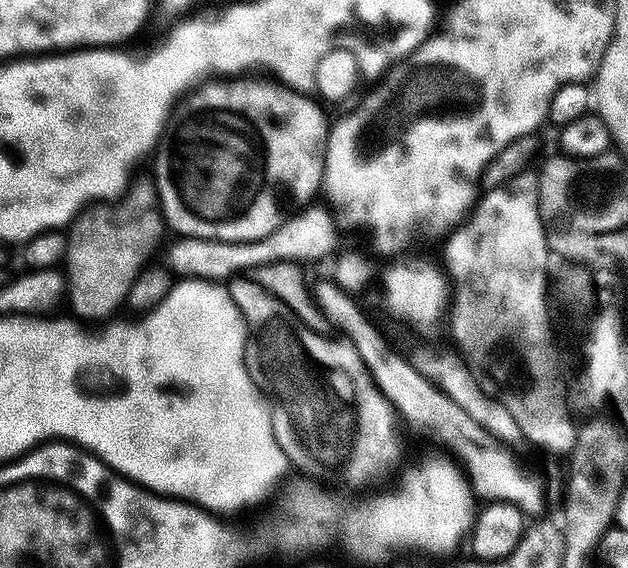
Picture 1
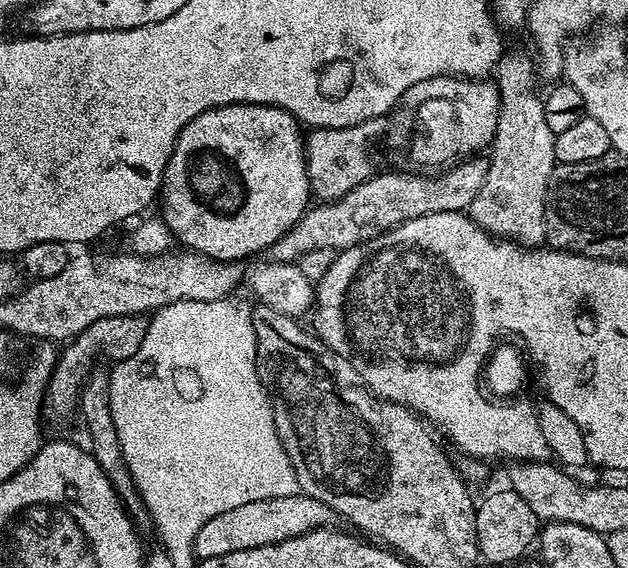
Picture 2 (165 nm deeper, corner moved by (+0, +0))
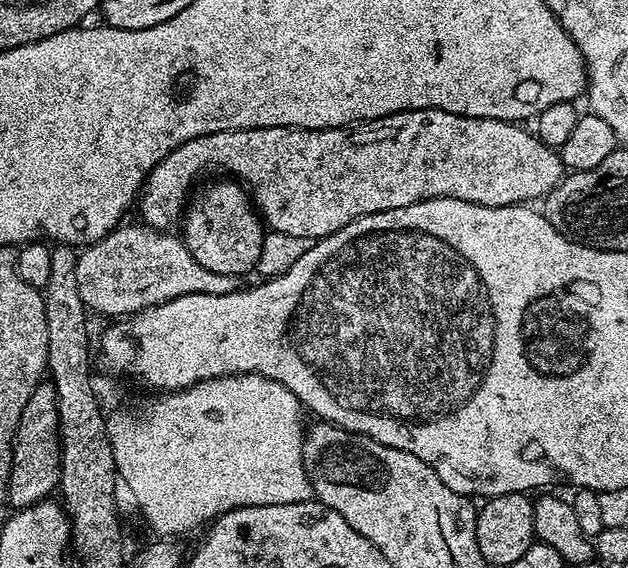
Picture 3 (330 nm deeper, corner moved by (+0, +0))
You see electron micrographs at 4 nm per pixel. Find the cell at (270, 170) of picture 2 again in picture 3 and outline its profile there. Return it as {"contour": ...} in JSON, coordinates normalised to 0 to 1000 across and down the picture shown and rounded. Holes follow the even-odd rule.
{"contour":[[[369,313],[346,317],[346,324],[334,326],[326,338],[314,336],[301,350],[290,380],[290,421],[303,447],[309,447],[309,461],[328,468],[328,475],[387,489],[412,461],[424,401],[393,331]]]}

